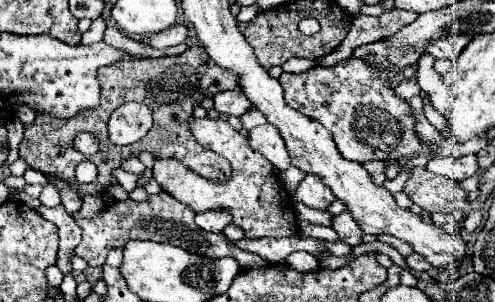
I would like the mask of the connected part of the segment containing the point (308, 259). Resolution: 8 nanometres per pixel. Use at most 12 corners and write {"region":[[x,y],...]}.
{"region":[[292,252],[288,266],[302,274],[318,270],[318,260],[310,252]]}

